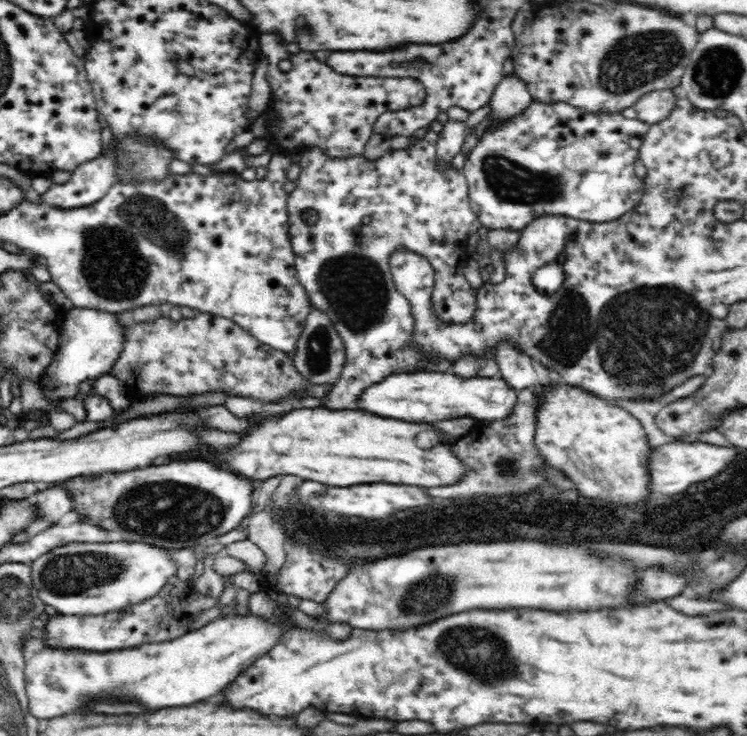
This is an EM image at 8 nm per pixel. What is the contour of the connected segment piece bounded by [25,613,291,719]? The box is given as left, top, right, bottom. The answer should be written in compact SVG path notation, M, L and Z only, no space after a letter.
M225 613L179 638L128 650L88 654L44 646L44 650L26 661L25 688L29 712L37 719L66 716L78 712L88 700L98 696L136 700L146 708L188 706L220 694L248 666L268 654L290 626L291 622L279 613L273 620L252 613L248 616Z

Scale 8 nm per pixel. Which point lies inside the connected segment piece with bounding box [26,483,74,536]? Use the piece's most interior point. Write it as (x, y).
(51, 501)

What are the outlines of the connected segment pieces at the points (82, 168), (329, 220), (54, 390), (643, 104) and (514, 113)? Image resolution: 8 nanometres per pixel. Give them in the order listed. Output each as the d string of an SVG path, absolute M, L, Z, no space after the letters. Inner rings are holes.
M112 146L106 154L101 152L96 160L78 165L71 172L68 182L54 184L41 195L41 200L59 209L75 209L98 202L117 182L118 158L117 150Z
M428 130L427 134L422 140L417 141L416 144L404 149L393 150L388 152L378 160L366 159L363 155L354 156L354 158L344 158L339 160L338 158L331 158L324 150L320 148L313 148L306 150L302 153L299 165L301 166L300 174L298 175L296 189L289 194L287 200L287 211L289 214L289 237L294 250L294 268L295 275L300 281L300 284L304 287L306 294L309 296L310 302L313 303L314 308L325 311L329 318L333 321L333 325L336 327L338 334L342 341L344 341L344 350L346 351L346 364L344 370L342 370L342 376L340 380L332 386L332 390L324 396L324 404L322 408L330 408L330 410L346 410L348 406L354 404L354 400L364 392L362 388L368 388L370 384L376 384L380 382L382 378L386 378L386 374L400 374L400 372L412 372L412 370L420 370L428 364L436 364L438 358L436 355L428 355L424 351L416 351L414 347L409 346L409 341L414 336L413 318L411 318L412 307L410 307L410 301L398 291L394 284L394 277L392 277L392 271L390 270L389 259L391 255L394 255L397 250L410 250L410 252L421 255L430 262L432 268L435 270L434 286L431 292L431 307L437 316L437 320L441 324L448 325L465 325L466 322L473 317L473 314L477 308L476 291L470 287L468 280L463 275L463 268L467 265L467 262L442 262L442 260L464 260L468 258L471 252L471 247L456 248L458 242L464 242L468 239L470 232L476 232L482 223L478 220L478 217L471 209L469 201L469 185L466 181L463 171L458 171L452 164L440 167L437 160L437 142L439 140L439 134L435 134L433 131ZM307 210L316 210L318 213L318 220L314 224L308 224L302 219L302 214Z
M72 307L64 313L58 329L58 348L46 367L39 386L48 400L80 396L80 384L110 372L123 349L125 327L117 321L116 313L105 310Z
M658 89L643 94L634 104L639 120L649 125L666 120L677 101L672 89Z
M514 72L504 75L495 86L489 102L492 121L488 128L496 128L500 123L510 122L510 118L516 118L523 113L532 97L524 81L514 76Z

